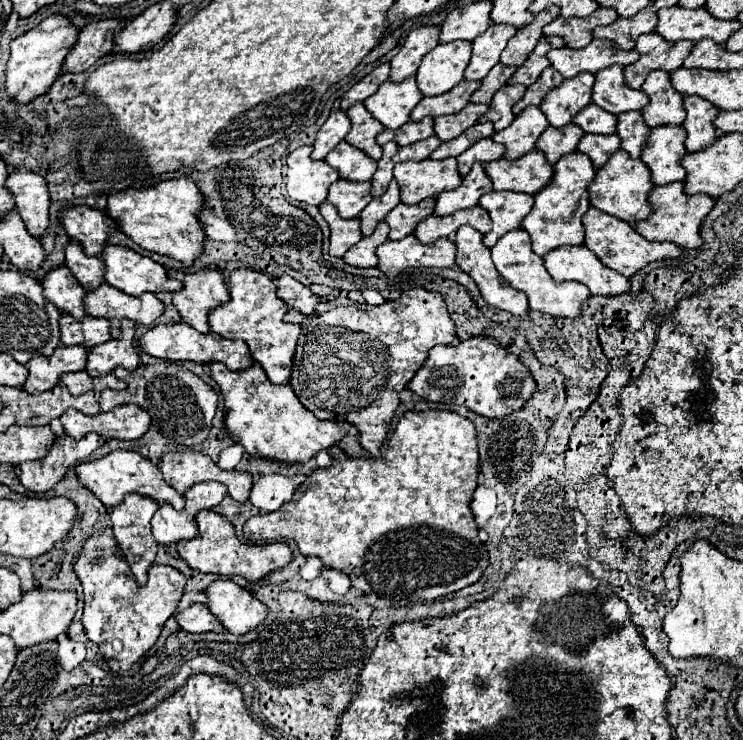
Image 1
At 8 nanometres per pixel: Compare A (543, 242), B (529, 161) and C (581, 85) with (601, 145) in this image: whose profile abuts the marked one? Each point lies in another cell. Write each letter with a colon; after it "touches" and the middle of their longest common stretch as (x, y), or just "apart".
A: touches (589, 158)
B: apart
C: apart

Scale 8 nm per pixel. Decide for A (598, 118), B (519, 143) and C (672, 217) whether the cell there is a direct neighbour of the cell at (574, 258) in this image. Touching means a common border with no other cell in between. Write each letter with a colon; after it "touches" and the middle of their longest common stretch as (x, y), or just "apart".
A: apart
B: apart
C: apart

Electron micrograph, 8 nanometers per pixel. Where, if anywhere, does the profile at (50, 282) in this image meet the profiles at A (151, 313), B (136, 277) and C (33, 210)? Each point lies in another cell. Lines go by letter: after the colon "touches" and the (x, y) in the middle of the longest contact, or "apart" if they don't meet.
A: touches (83, 303)
B: apart
C: apart

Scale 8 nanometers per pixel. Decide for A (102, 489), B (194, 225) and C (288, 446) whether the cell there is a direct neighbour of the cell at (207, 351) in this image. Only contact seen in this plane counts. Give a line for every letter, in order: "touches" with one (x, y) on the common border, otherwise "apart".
A: apart
B: apart
C: touches (231, 368)

